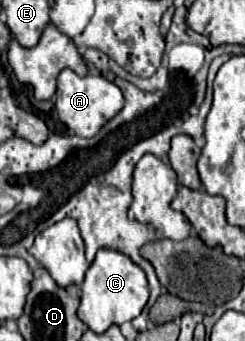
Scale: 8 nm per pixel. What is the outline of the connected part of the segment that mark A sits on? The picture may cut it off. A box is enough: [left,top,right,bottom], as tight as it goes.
[55,68,123,138]

